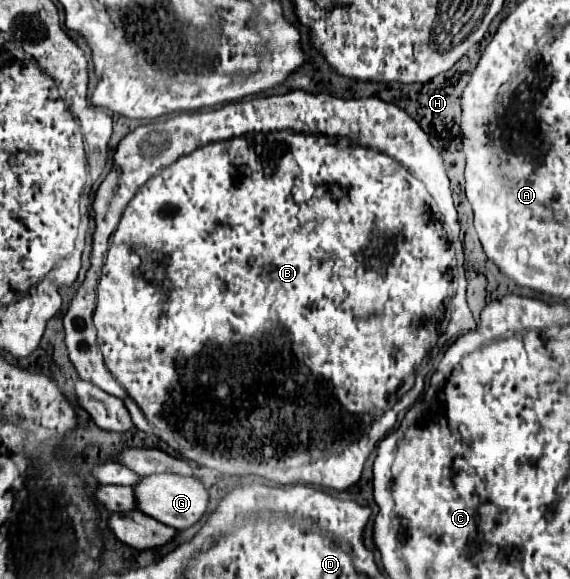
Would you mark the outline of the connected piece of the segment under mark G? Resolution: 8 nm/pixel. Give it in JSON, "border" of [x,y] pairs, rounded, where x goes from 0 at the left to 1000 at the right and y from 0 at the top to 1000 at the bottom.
{"border":[[[265,817],[265,820],[251,820],[244,824],[233,838],[233,855],[237,855],[237,872],[244,876],[244,883],[251,883],[254,889],[282,900],[293,910],[304,914],[328,914],[339,903],[346,903],[353,896],[353,889],[360,886],[363,876],[363,848],[360,841],[349,834],[346,824],[339,820],[314,820],[314,817]]]}

